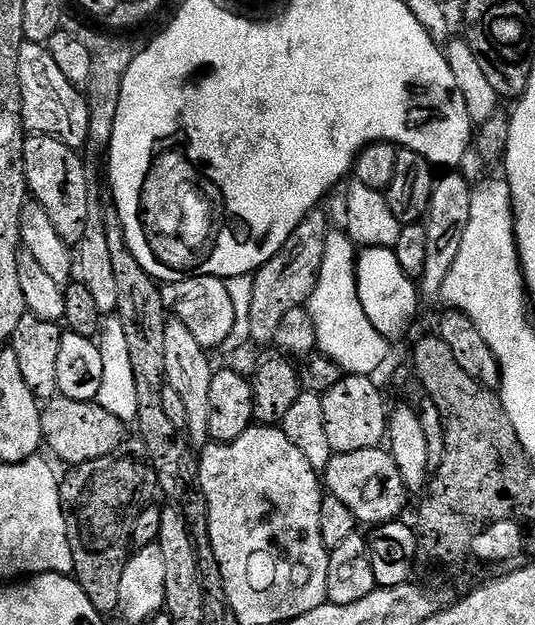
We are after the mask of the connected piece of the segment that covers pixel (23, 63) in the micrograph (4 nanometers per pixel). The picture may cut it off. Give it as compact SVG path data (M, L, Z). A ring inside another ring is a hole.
M25 41L18 52L18 76L22 88L22 118L29 135L45 134L62 140L77 152L85 149L88 141L88 100L77 87L62 76L47 45Z

